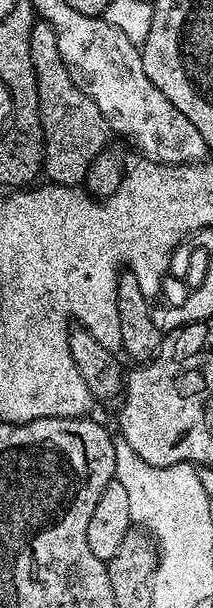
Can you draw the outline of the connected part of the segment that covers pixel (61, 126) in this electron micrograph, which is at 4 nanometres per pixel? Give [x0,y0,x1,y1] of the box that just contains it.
[31,21,110,185]

